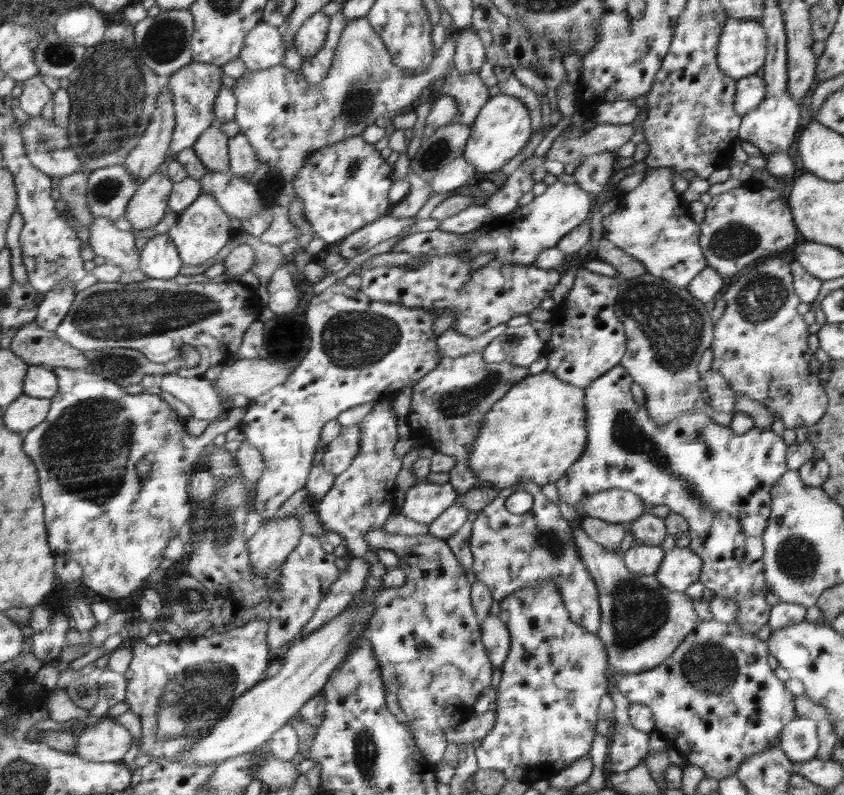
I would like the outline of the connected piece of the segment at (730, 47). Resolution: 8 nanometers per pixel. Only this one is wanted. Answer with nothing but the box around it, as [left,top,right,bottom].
[719,18,766,81]

